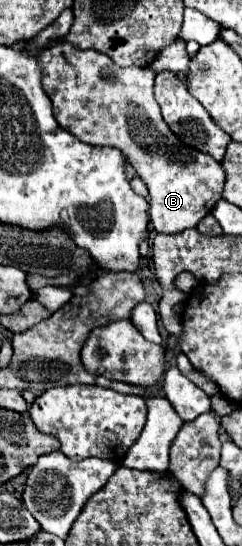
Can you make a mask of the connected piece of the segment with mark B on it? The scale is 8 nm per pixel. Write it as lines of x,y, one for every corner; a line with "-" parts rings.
58,41
46,47
38,57
42,69
42,89
50,97
54,105
54,117
58,125
70,133
74,133
80,141
90,145
108,145
120,149
138,177
146,183
150,191
150,223
156,233
180,233
184,229
196,227
200,219
204,219
214,205
222,199
224,189
224,169
218,161
214,161
208,153
194,151
180,141
176,143
176,135
164,123
160,115
160,107
154,99
152,85
156,71
152,67
118,67
112,59
94,49
78,49
68,41

